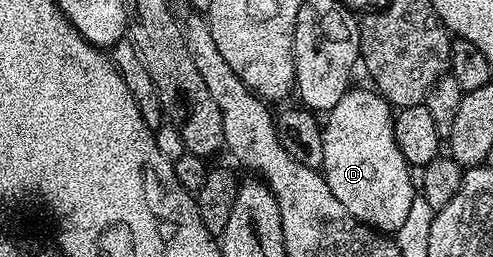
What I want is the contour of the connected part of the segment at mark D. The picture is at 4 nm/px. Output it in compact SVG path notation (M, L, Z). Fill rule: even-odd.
M353 87L340 99L338 106L334 106L331 112L327 113L322 124L322 175L330 186L330 194L334 194L334 198L338 198L342 206L346 206L354 219L370 225L378 232L396 234L409 215L411 202L418 196L418 192L414 187L413 169L406 162L406 158L402 158L398 142L394 142L394 109L379 92L368 88Z

